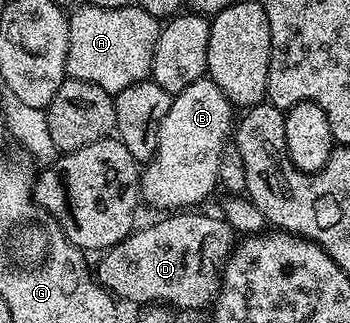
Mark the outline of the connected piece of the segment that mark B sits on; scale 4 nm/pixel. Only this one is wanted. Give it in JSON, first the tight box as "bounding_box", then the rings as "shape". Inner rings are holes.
{"bounding_box":[141,78,233,210],"shape":[[[204,78],[185,86],[185,90],[174,93],[169,114],[161,122],[157,150],[152,160],[146,161],[141,172],[141,196],[155,208],[163,210],[191,210],[210,194],[219,184],[219,167],[223,147],[233,132],[233,105],[223,91],[212,80]]]}

